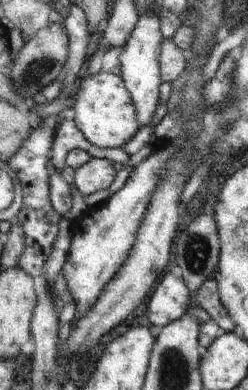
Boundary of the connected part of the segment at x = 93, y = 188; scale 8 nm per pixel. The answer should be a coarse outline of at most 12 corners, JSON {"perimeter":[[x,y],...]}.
{"perimeter":[[92,157],[71,173],[86,198],[117,175],[110,160]]}

